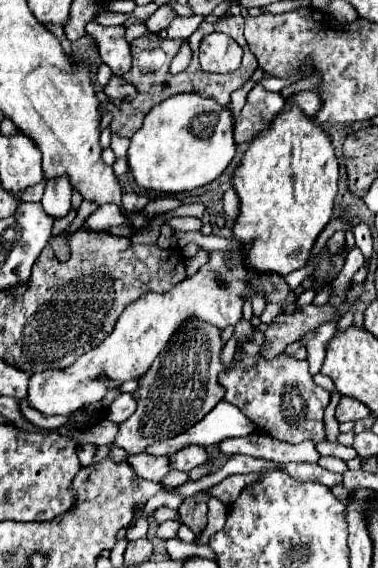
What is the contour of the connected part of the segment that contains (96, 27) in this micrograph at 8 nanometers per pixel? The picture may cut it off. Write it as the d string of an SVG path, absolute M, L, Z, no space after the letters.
M88 22L86 32L96 38L102 64L106 64L116 76L124 76L130 70L130 62L132 62L130 44L124 38L124 26L106 28L96 22Z

